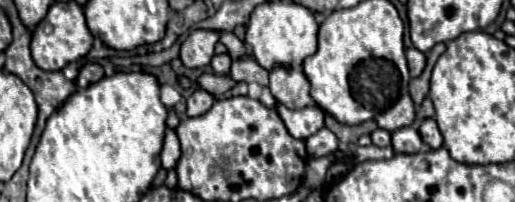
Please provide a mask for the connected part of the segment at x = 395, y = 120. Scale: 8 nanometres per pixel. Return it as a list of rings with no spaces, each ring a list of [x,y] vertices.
[[[404,94],[394,106],[390,106],[390,110],[384,110],[382,114],[378,114],[376,122],[380,128],[394,132],[398,128],[410,126],[414,122],[416,114],[414,114],[414,102],[410,98],[410,94]]]

